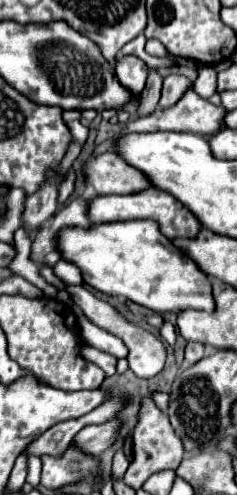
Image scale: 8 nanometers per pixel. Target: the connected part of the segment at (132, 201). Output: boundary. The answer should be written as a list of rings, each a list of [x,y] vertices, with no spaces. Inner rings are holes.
[[[153,187],[147,191],[141,191],[141,193],[131,193],[131,195],[95,197],[89,203],[89,219],[95,225],[113,223],[113,221],[131,221],[131,219],[153,219],[159,223],[163,235],[167,235],[171,241],[173,239],[193,239],[193,235],[197,235],[201,231],[199,219],[195,219],[195,215],[191,215],[191,211],[187,207],[183,207],[179,203],[179,199],[175,199],[173,195],[167,195],[167,191],[159,191]]]

